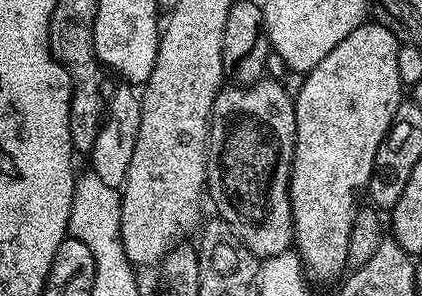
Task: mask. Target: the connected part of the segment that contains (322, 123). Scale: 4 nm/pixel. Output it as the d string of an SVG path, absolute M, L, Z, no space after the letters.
M378 23L358 25L302 78L303 86L299 94L294 94L295 161L291 165L294 244L297 249L299 245L299 253L312 274L315 272L323 277L335 277L348 268L349 230L353 228L355 210L361 205L359 196L364 196L373 171L373 159L377 159L377 151L393 123L400 101L405 97L405 87L397 71L399 46L393 31Z

